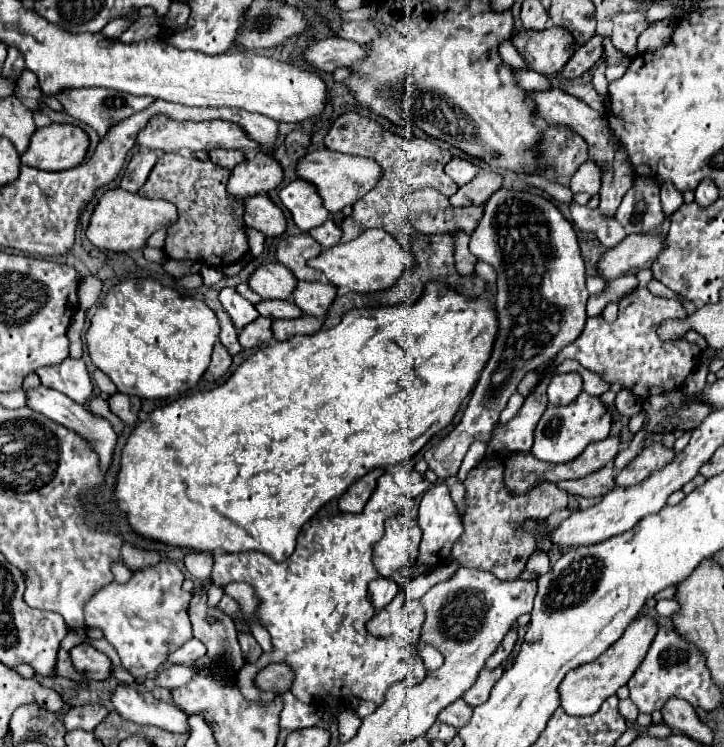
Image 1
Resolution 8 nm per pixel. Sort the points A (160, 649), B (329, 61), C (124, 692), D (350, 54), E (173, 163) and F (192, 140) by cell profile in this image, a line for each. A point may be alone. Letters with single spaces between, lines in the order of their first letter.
A
B D
C
E
F

